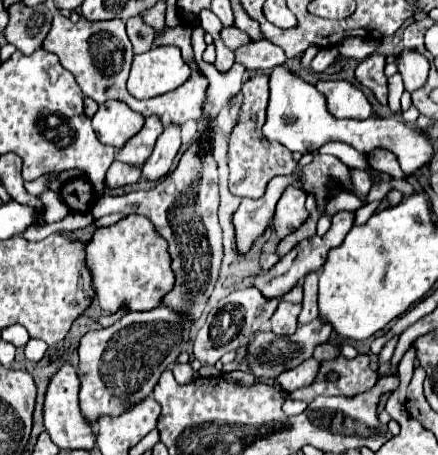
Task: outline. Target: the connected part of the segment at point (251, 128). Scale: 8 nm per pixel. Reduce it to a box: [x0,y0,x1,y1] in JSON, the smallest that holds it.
[229,71,295,199]

